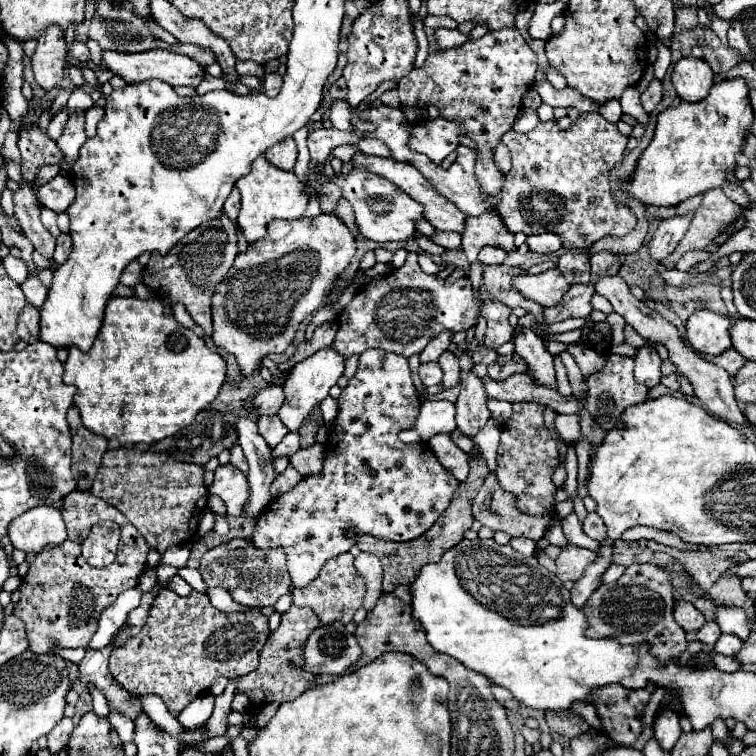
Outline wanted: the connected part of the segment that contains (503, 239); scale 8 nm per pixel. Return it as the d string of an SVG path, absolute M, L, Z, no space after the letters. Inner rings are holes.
M485 211L485 215L479 215L479 217L465 215L461 249L465 251L471 263L475 263L477 253L483 245L503 247L505 251L515 249L515 235L509 235L509 231L505 231L505 223L497 219L497 211Z

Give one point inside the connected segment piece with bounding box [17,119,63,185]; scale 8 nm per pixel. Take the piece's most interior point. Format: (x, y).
(36, 148)

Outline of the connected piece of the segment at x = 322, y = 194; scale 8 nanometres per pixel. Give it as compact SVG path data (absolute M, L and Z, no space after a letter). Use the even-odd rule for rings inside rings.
M311 165L307 179L309 179L311 187L315 187L313 191L317 193L323 213L335 211L337 199L345 197L355 211L355 221L357 221L359 231L365 239L371 239L377 243L389 243L389 241L409 241L415 237L417 219L423 219L423 207L415 199L405 195L397 185L389 183L385 177L379 177L379 175L369 173L365 169L351 169L347 175L339 173L329 183L319 185L315 173L317 173L317 167ZM351 195L353 195L353 199L351 199ZM363 195L371 195L371 197L363 197Z

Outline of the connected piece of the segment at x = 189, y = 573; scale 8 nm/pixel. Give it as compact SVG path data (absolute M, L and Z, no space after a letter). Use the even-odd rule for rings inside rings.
M183 567L178 570L177 574L189 583L194 590L206 593L207 586L205 585L198 569Z

